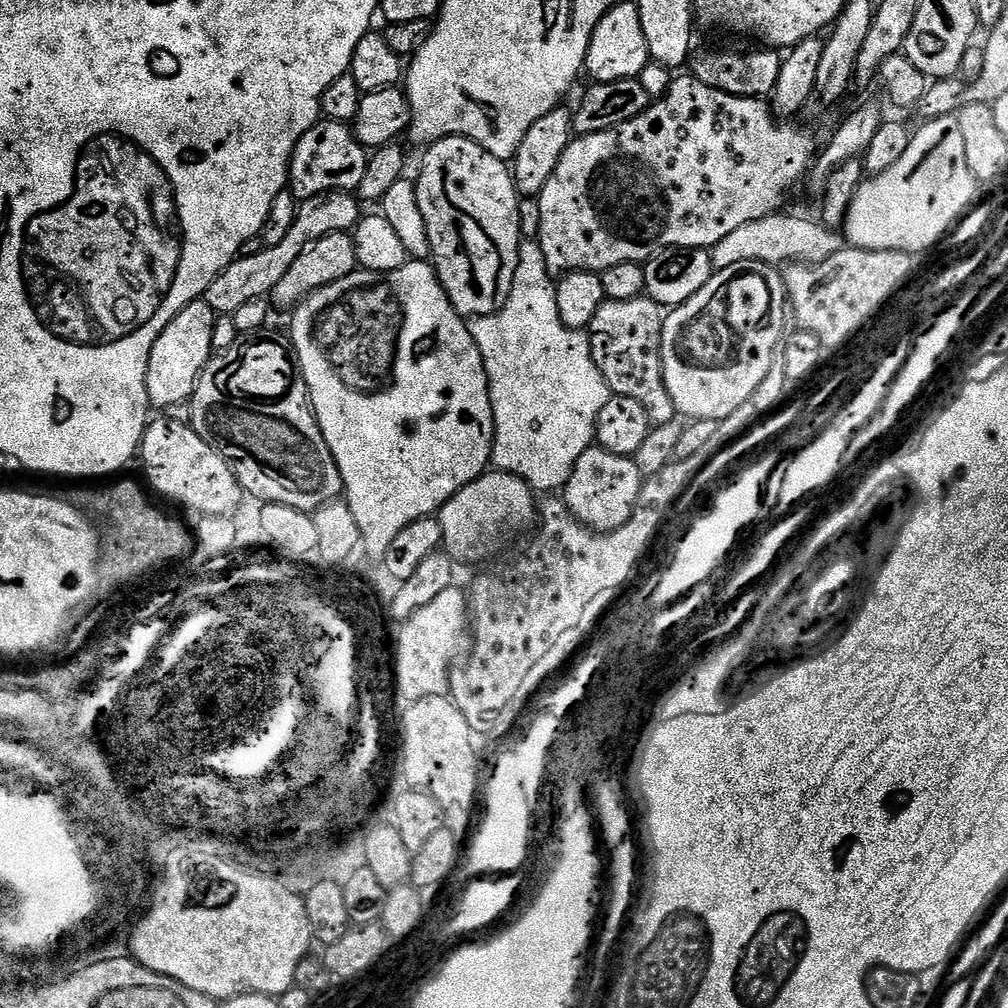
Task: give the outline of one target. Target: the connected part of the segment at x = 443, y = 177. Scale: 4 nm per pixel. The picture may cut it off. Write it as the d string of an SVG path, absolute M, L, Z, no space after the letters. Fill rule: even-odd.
M464 136L437 140L425 152L428 153L420 164L420 177L415 177L414 183L418 210L422 210L422 218L426 222L430 263L459 316L475 318L494 314L504 305L512 289L522 243L519 228L521 197L512 179L511 167Z

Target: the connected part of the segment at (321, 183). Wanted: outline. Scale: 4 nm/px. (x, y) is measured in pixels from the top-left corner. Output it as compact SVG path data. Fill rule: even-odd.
M321 119L296 144L292 159L288 161L287 191L297 201L309 200L323 192L359 189L368 169L370 156L352 134L347 123Z

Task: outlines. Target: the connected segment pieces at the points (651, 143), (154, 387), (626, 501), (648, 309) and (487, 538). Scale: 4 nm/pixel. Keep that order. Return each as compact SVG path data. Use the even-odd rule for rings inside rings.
M685 74L685 76L677 75L673 79L672 84L668 88L667 95L664 95L655 102L649 103L648 107L640 112L634 118L630 118L626 122L622 122L613 128L607 128L601 132L595 132L589 136L576 136L575 139L569 143L568 148L560 156L558 166L554 170L554 174L550 174L550 182L546 182L546 186L540 191L538 201L541 208L541 226L539 228L538 243L542 254L545 258L545 264L552 274L567 274L569 272L594 272L602 273L610 266L622 266L622 262L630 262L631 264L640 264L647 261L648 257L653 256L654 253L662 251L663 248L706 248L711 250L715 244L722 242L722 238L726 238L726 234L734 234L734 230L738 230L738 226L742 226L746 222L754 222L761 220L767 216L779 213L781 211L780 203L784 200L784 195L795 186L796 183L805 179L806 173L814 159L814 153L817 151L818 144L812 141L812 136L808 132L803 132L800 128L795 128L792 122L781 122L774 118L771 107L763 99L754 96L731 96L722 90L714 90L710 86L706 86L702 82L698 82L695 76Z
M197 298L179 309L169 319L162 334L158 334L158 338L150 350L148 373L143 382L147 392L147 403L153 409L161 410L170 403L187 401L196 391L200 373L209 363L208 355L211 354L212 348L214 349L217 317L218 313L209 304L205 304L203 299Z
M599 446L587 448L562 489L568 511L594 532L613 532L631 518L640 503L642 477L631 456L610 454Z
M645 294L629 300L605 299L586 329L594 362L598 370L602 370L602 378L606 378L613 396L634 398L634 402L642 406L648 423L652 426L665 424L678 416L664 385L660 358L661 323L661 305L655 304Z
M499 470L485 471L474 482L444 503L438 513L442 548L453 561L480 560L500 548L515 532L520 532L538 516L538 500L522 478Z

